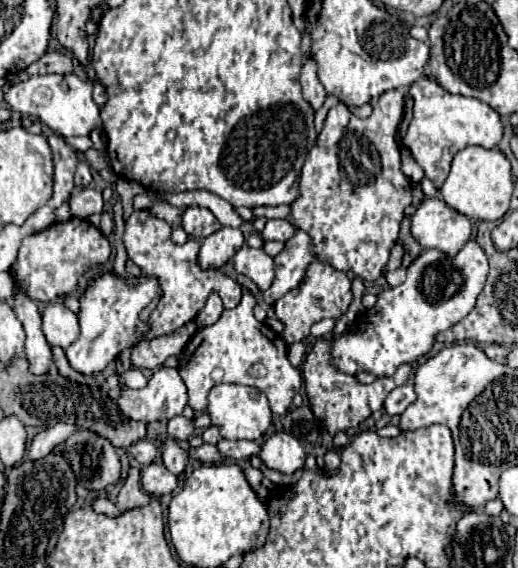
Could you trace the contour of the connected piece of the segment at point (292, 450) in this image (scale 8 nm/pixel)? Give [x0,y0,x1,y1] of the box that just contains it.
[259,432,305,474]

